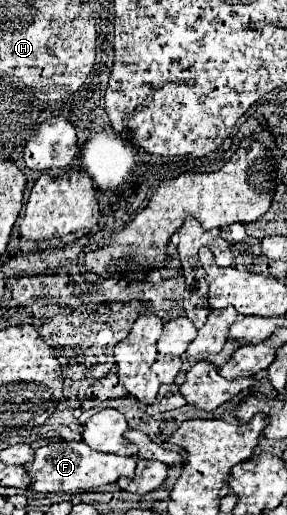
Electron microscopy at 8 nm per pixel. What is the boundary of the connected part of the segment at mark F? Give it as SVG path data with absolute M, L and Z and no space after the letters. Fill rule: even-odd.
M83 441L47 443L35 451L35 459L25 465L31 477L31 489L41 493L85 493L93 487L115 483L119 477L135 473L135 457L117 457L111 453L97 453Z

